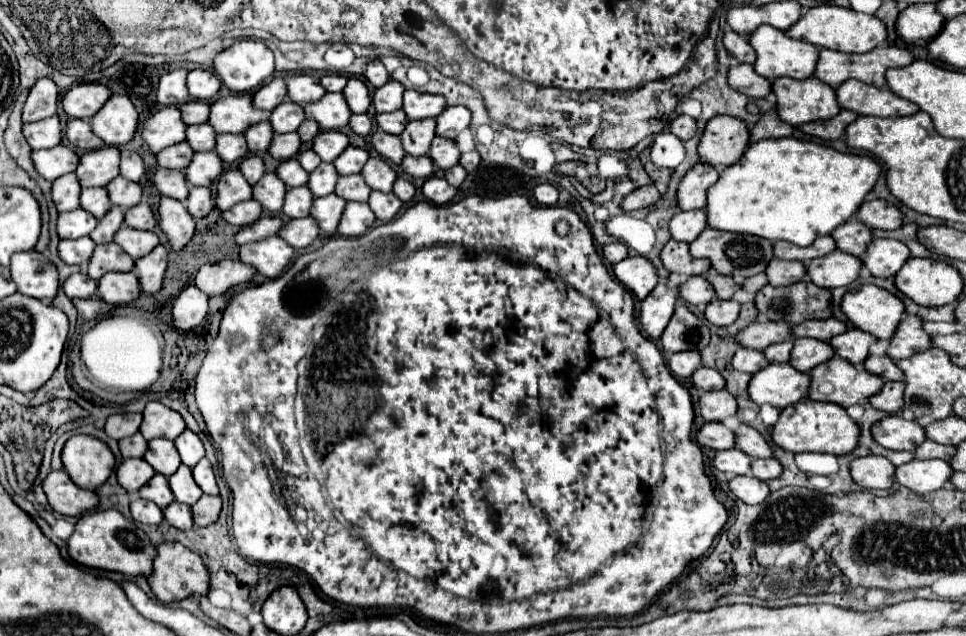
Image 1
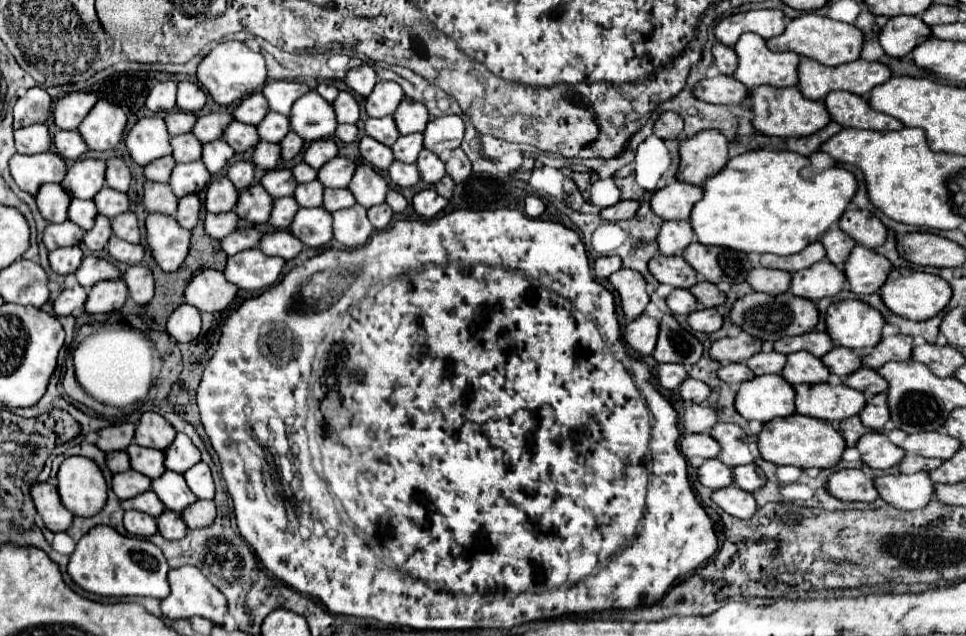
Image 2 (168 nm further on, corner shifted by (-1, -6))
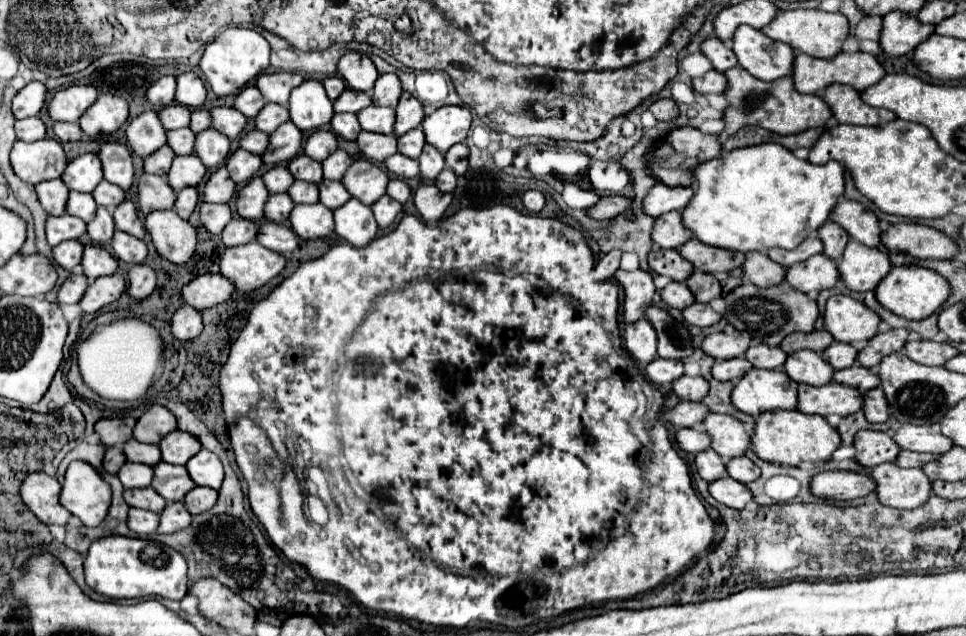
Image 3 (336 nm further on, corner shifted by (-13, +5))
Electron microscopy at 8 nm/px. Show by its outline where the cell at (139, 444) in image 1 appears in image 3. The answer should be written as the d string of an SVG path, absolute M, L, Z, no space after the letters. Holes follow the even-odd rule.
M108 448L106 454L104 454L102 468L104 468L108 474L116 474L124 462L126 462L126 458L124 458L122 450L118 450L118 448Z

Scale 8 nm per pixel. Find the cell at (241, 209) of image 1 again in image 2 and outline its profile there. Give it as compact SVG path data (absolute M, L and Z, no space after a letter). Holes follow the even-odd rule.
M228 211L228 213L206 213L206 219L204 219L204 227L206 227L206 233L216 237L216 239L222 239L226 237L228 233L232 233L234 229L238 229L238 223L240 223L240 217L238 213L234 211Z

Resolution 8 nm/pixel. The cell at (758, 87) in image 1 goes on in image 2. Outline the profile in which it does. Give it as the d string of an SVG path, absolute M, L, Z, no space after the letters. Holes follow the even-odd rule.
M720 75L714 79L704 79L698 83L694 89L694 95L702 101L708 103L720 103L720 105L732 105L732 103L742 103L746 99L746 85L742 85L738 79L730 75Z

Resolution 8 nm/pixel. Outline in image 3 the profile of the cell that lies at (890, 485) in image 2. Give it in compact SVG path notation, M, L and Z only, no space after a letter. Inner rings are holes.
M886 462L876 466L872 472L872 478L876 480L874 492L884 506L914 510L932 494L930 480L920 468L898 468L896 464Z

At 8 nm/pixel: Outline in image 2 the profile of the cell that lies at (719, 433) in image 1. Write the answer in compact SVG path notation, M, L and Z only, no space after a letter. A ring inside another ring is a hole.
M686 433L682 437L682 443L680 443L680 451L690 459L690 457L704 457L704 459L710 459L710 457L718 457L718 451L720 451L720 445L718 441L714 441L714 437L710 437L708 433L696 433L696 435L690 435Z

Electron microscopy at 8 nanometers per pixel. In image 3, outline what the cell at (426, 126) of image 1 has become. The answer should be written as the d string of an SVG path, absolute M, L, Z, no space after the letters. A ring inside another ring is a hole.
M414 128L414 130L410 130L398 138L398 152L416 160L418 154L422 152L424 144L426 144L426 140L424 140L422 128Z

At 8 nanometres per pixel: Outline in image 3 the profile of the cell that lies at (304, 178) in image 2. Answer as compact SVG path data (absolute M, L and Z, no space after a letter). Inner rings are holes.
M298 154L290 164L288 164L290 174L294 180L304 180L310 184L320 184L322 182L322 164L308 158L306 154Z

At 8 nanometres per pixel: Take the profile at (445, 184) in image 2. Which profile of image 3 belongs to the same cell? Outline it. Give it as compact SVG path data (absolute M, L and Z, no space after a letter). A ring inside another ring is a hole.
M444 168L434 180L434 186L438 186L438 190L442 192L452 192L456 188L456 174L450 168Z

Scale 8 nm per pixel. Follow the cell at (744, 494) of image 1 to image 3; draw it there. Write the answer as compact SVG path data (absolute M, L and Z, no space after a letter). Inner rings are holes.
M730 476L720 478L714 484L710 484L708 492L710 492L710 496L714 500L718 500L720 504L724 504L728 508L734 508L734 510L746 508L750 504L750 500L752 500L750 490L744 484L732 480Z

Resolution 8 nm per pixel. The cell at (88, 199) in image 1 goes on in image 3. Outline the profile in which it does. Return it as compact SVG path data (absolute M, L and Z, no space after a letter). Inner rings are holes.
M70 192L68 194L68 202L66 202L66 212L72 216L82 218L84 222L90 222L96 214L96 202L90 194L82 194L82 192Z

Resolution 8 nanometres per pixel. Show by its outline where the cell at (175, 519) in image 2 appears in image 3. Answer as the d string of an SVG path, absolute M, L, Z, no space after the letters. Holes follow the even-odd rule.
M170 502L166 504L166 508L160 514L160 524L156 528L158 534L170 534L170 532L178 532L186 526L190 526L192 516L186 510L186 506L182 502Z

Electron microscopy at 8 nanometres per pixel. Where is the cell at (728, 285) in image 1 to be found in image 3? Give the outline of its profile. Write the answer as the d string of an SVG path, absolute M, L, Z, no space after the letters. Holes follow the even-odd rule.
M706 272L690 274L690 278L686 280L686 286L694 294L696 302L710 302L710 300L722 296L720 282L712 274L706 274Z

